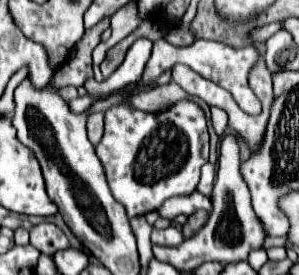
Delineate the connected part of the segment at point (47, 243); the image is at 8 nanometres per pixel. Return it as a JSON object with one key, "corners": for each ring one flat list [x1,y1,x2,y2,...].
{"corners":[[39,223,31,229,31,245,45,255,53,255,69,247,69,239,55,223]]}

